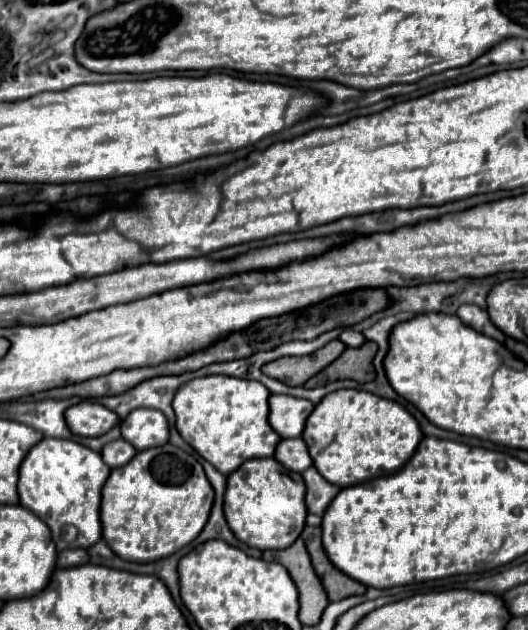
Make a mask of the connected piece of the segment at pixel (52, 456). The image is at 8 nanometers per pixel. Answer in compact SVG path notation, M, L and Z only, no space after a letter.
M43 438L25 456L19 470L19 498L21 506L35 512L51 530L53 538L59 536L65 524L73 524L79 534L71 548L91 548L101 540L101 488L109 478L109 466L101 454L75 442L59 438Z

